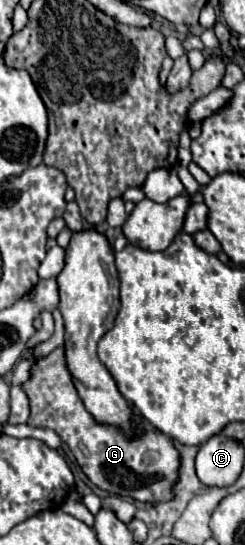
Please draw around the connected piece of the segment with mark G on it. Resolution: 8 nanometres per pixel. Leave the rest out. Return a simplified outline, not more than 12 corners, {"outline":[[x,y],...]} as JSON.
{"outline":[[62,346],[22,384],[28,426],[54,430],[100,490],[174,498],[180,454],[166,434],[98,424]]}

